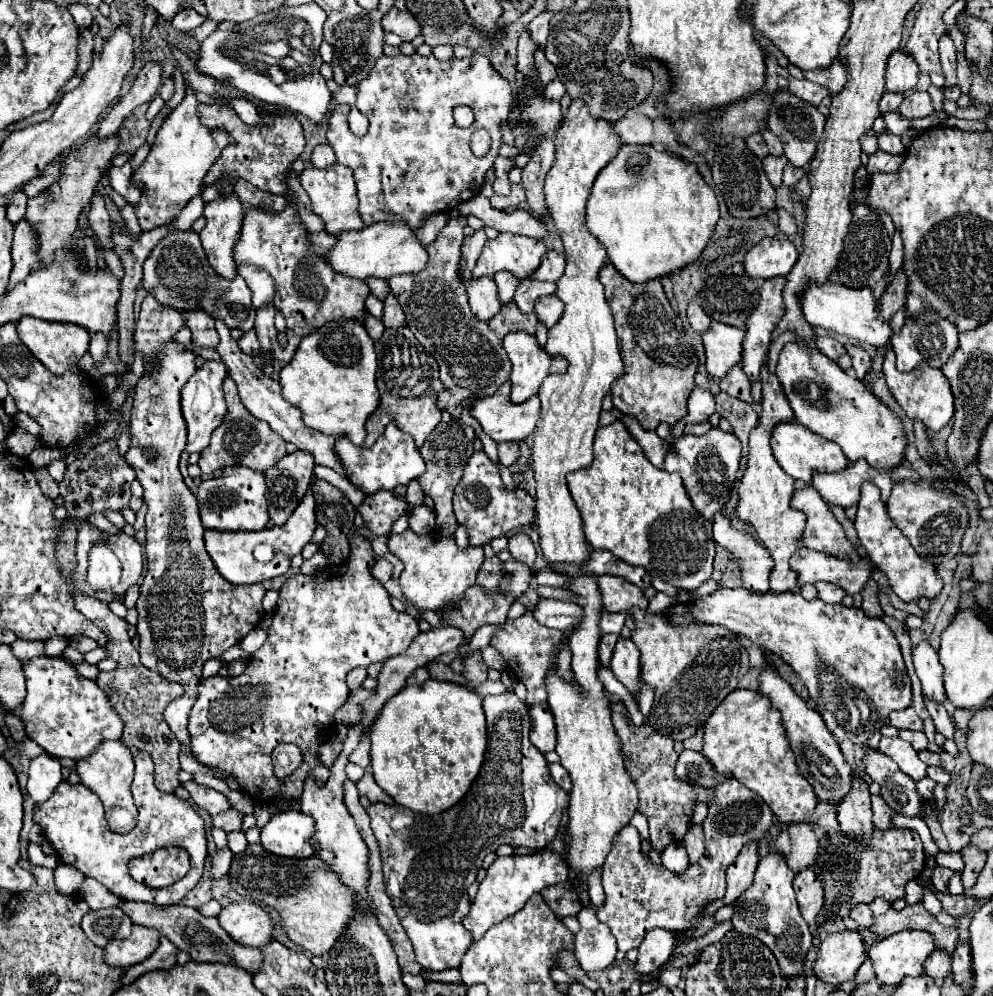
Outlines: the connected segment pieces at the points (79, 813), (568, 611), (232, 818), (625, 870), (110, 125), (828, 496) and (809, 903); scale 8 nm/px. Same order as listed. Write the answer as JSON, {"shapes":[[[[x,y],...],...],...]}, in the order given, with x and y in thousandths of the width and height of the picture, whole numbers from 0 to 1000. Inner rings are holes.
{"shapes":[[[[139,755],[135,761],[137,773],[133,783],[133,799],[139,811],[139,827],[129,837],[117,837],[109,831],[105,811],[101,801],[91,795],[87,789],[73,789],[62,785],[48,805],[34,809],[34,825],[44,835],[44,841],[52,847],[56,861],[62,867],[75,869],[85,880],[97,882],[103,890],[107,890],[113,898],[121,900],[123,904],[137,904],[137,906],[153,906],[161,910],[179,908],[203,882],[205,865],[209,859],[209,843],[205,835],[203,819],[193,811],[189,803],[181,803],[177,797],[165,797],[155,789],[155,765],[149,755]],[[157,851],[185,851],[191,857],[191,873],[189,878],[175,886],[169,892],[149,892],[137,886],[129,878],[129,865],[137,859],[145,859]]],[[[544,600],[538,608],[538,618],[544,627],[552,631],[562,631],[570,637],[574,637],[588,620],[588,610],[576,604],[564,604],[564,602],[550,602]]],[[[230,813],[228,817],[216,819],[213,825],[216,825],[218,831],[224,831],[230,837],[230,835],[236,835],[236,833],[244,831],[244,817],[238,815],[238,813]]],[[[733,781],[731,785],[723,787],[713,807],[713,819],[707,825],[707,833],[711,837],[711,855],[705,865],[693,869],[687,880],[673,876],[669,869],[659,869],[645,855],[645,837],[638,829],[624,833],[624,839],[620,841],[606,871],[610,904],[608,910],[600,912],[602,924],[614,930],[622,946],[622,954],[632,956],[642,952],[651,936],[657,932],[671,932],[675,936],[687,936],[693,932],[709,908],[729,900],[731,871],[741,863],[751,845],[771,843],[771,837],[779,827],[777,821],[779,819],[773,807],[741,781]]],[[[149,62],[145,64],[145,68],[141,70],[137,82],[133,84],[131,92],[127,96],[123,96],[123,100],[107,114],[107,118],[101,122],[101,129],[99,129],[99,135],[101,137],[109,137],[109,135],[115,135],[123,120],[141,104],[145,102],[151,102],[157,94],[159,94],[159,88],[163,86],[163,64],[161,62]]],[[[870,462],[856,464],[844,476],[834,476],[834,474],[828,476],[828,474],[822,474],[822,472],[818,476],[818,488],[826,494],[830,504],[844,506],[848,510],[854,510],[854,508],[864,504],[866,486],[870,482],[880,484],[888,494],[888,502],[890,504],[894,502],[896,490],[898,490],[900,484],[892,476],[892,472],[882,472],[882,470],[874,468],[874,464],[870,464]]],[[[808,871],[800,882],[800,896],[808,922],[814,928],[820,928],[822,918],[826,918],[826,910],[830,910],[830,892],[826,890],[826,878],[822,878],[818,871]]]]}

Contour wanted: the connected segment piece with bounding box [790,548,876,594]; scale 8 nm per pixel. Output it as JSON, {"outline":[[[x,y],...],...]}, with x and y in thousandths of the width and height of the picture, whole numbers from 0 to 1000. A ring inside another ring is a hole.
{"outline":[[[808,550],[802,556],[798,556],[796,568],[804,574],[804,588],[830,582],[850,590],[854,596],[868,594],[878,574],[882,572],[876,560],[868,560],[860,566],[856,562],[846,562],[842,558],[822,554],[816,550]]]}

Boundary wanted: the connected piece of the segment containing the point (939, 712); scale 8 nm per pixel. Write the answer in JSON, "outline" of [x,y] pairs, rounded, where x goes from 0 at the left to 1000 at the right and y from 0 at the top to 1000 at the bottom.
{"outline":[[[931,701],[931,707],[933,707],[933,713],[937,715],[937,719],[941,723],[943,733],[949,735],[953,741],[961,741],[961,727],[953,715],[951,705],[939,705],[937,701]]]}

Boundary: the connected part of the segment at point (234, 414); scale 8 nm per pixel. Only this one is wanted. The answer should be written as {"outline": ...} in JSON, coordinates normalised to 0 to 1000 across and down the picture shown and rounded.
{"outline":[[[232,378],[226,380],[226,400],[230,406],[230,414],[226,418],[226,424],[213,436],[211,448],[205,450],[205,454],[201,456],[201,462],[199,462],[201,472],[205,476],[213,476],[213,474],[226,472],[230,468],[248,468],[248,470],[254,470],[260,474],[268,474],[270,470],[278,467],[282,460],[286,460],[288,444],[282,438],[278,438],[268,424],[254,420],[254,416],[250,416],[250,412],[246,412],[244,404],[238,396],[238,386],[234,384]]]}

